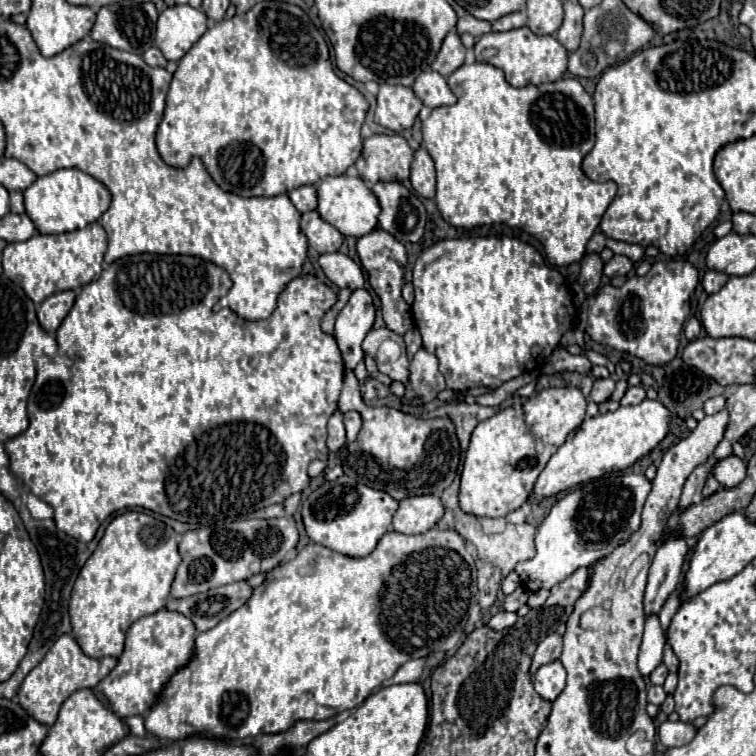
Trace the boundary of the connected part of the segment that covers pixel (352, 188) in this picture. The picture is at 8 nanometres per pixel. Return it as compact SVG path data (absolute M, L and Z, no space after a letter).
M328 176L324 178L318 186L318 214L322 220L326 220L328 224L332 224L340 234L344 236L364 236L368 232L372 232L378 226L378 200L376 196L370 192L368 184L362 182L360 178L350 178L350 176Z

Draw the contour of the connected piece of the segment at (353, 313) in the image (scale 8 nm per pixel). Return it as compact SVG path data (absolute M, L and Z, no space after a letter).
M368 290L352 292L348 304L340 310L336 318L336 342L342 352L346 368L354 368L362 358L362 340L374 324L374 304Z

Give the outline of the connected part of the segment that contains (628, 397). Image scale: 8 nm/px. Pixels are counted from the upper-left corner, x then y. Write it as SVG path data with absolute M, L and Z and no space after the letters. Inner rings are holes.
M634 386L634 388L628 388L628 390L626 390L626 394L622 396L620 404L622 404L622 406L628 406L628 404L640 404L644 398L646 398L644 388L642 388L642 386Z

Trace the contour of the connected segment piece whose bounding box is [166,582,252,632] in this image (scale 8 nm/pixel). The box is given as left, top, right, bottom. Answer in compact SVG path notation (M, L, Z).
M232 582L226 586L212 588L210 592L168 600L166 610L180 612L182 616L194 622L196 632L206 632L214 628L230 612L238 610L250 598L250 592L252 588L246 582Z

